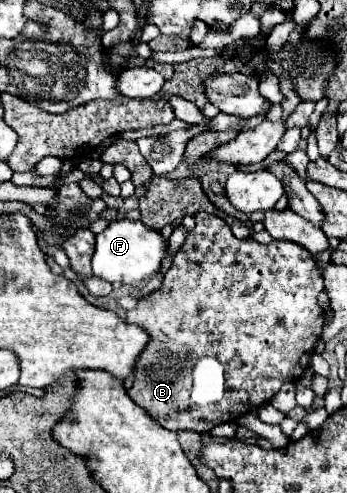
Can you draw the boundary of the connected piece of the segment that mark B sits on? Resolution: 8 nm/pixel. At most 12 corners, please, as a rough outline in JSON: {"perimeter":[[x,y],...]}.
{"perimeter":[[195,215],[129,397],[211,431],[297,381],[325,289],[293,241]]}

